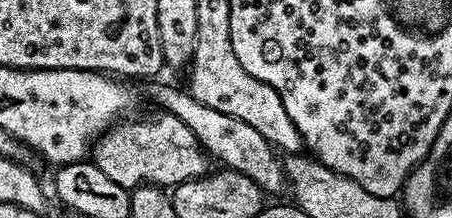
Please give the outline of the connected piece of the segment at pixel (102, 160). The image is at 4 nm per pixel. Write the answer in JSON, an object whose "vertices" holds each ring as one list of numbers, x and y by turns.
{"vertices":[[160,112,157,115,157,118,140,118,137,122,117,121,96,139,90,151,91,161,124,190,131,192,137,186,149,184,175,188,192,178,203,178,206,173,206,151,194,132,190,132,176,114]]}

